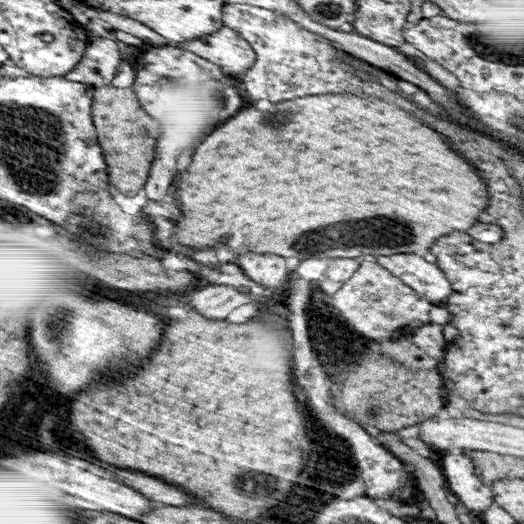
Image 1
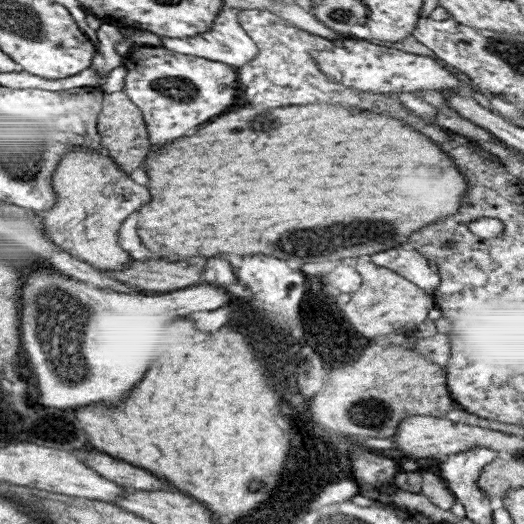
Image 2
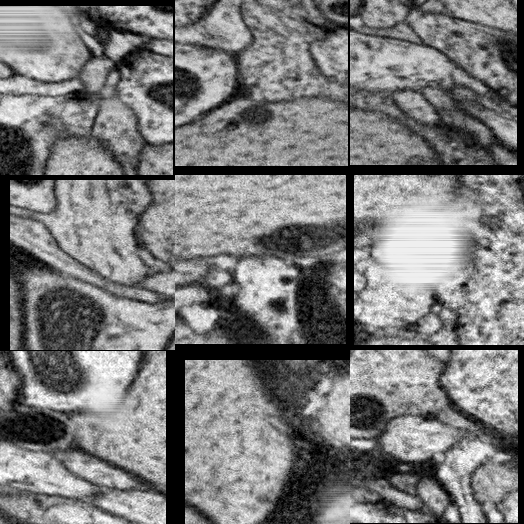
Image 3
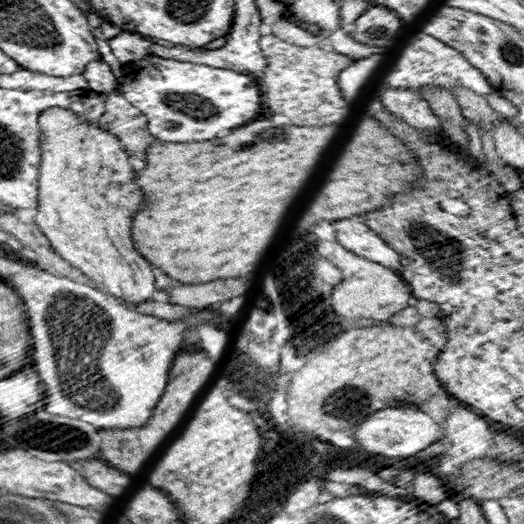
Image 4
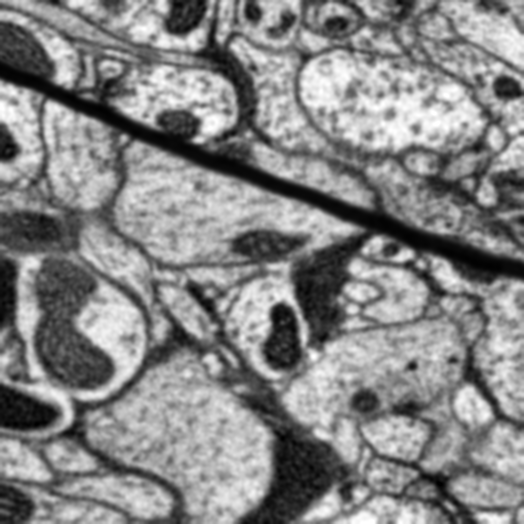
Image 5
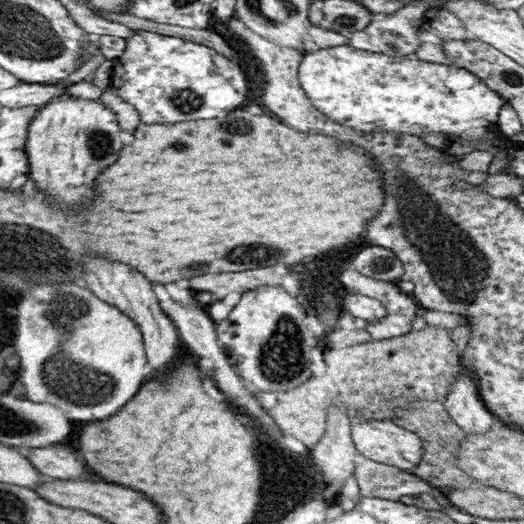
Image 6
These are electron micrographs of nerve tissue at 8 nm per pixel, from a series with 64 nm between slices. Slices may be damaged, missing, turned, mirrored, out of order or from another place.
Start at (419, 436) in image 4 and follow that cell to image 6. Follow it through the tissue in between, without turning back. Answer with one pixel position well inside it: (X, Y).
(386, 442)

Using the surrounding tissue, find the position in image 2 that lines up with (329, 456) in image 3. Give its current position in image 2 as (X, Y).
(319, 446)

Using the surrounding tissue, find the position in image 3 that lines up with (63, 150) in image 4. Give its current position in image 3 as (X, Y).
(61, 154)

